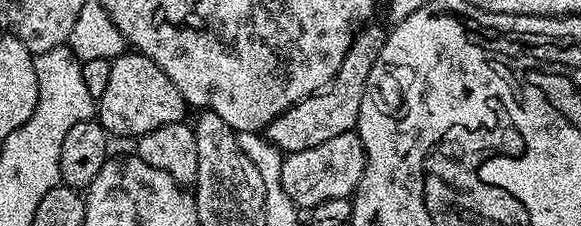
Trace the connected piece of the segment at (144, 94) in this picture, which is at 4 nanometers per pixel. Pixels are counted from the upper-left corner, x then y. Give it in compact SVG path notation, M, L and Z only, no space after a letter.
M125 50L112 61L106 91L98 101L98 119L109 137L145 136L150 130L158 130L158 126L181 123L185 119L184 111L186 105L182 94L178 94L178 86L162 74L158 62L135 50Z

